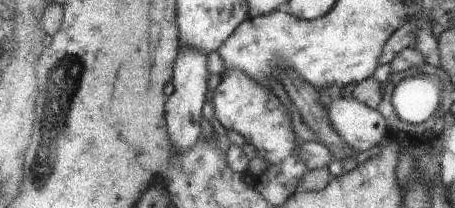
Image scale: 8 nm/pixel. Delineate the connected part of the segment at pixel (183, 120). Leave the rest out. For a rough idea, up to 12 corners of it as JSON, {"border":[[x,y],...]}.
{"border":[[185,45],[166,109],[170,133],[198,144],[209,99],[207,53]]}

